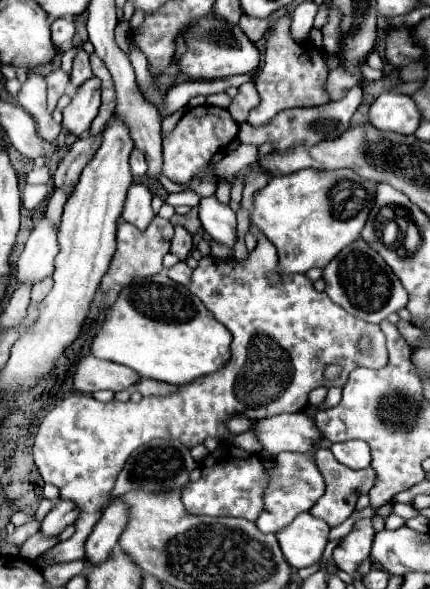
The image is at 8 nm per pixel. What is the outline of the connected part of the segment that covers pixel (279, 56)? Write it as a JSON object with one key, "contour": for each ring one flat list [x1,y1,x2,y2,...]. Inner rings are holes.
{"contour":[[281,16,279,20,275,20,275,24,271,24,267,34,265,64,261,72,257,72,257,76,253,78,261,102,251,110,247,122,251,126,261,126,267,124,267,120,271,120,281,110,327,104,331,100,325,90,327,74,329,70,325,62,325,52,313,46,313,42,295,42,291,38,291,16]]}

